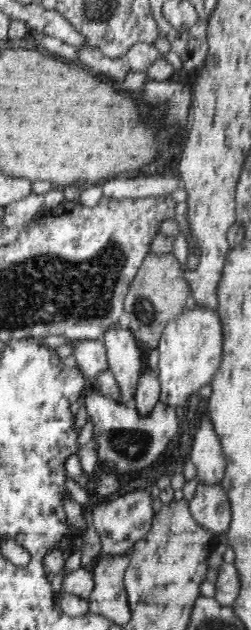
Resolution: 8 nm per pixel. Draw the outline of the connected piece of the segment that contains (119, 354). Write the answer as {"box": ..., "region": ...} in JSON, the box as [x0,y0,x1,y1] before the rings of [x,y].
{"box":[103,324,142,402],"region":[[[119,324],[103,336],[103,342],[107,349],[108,368],[118,384],[119,400],[129,402],[135,398],[137,383],[142,375],[141,348],[134,334]]]}

